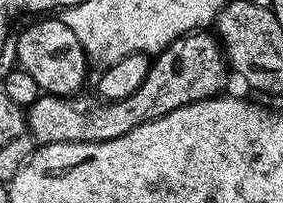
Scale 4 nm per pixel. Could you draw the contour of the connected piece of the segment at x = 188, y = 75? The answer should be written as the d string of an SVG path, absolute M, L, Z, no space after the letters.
M202 29L174 39L164 51L154 56L145 81L141 81L141 89L121 101L104 101L94 94L76 93L74 95L40 94L33 106L26 108L27 124L31 130L31 138L36 144L44 143L100 143L113 141L113 137L125 137L129 129L137 129L137 125L145 125L145 121L153 121L157 117L165 117L165 113L173 113L173 109L181 109L181 105L189 105L193 101L205 101L209 97L220 94L227 83L229 64L223 54L223 45L210 30Z

